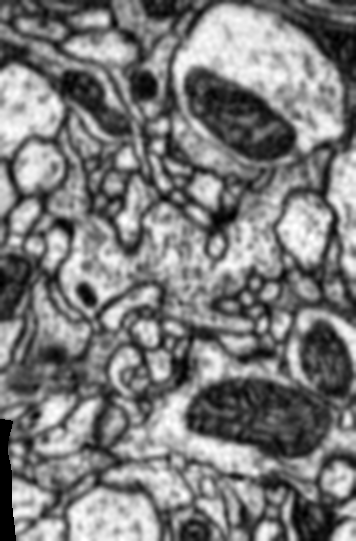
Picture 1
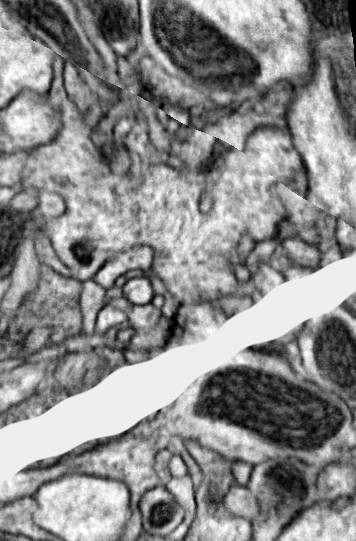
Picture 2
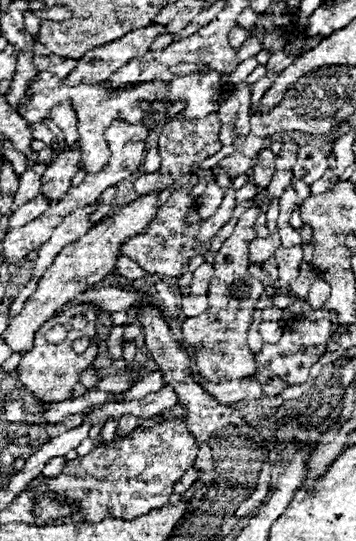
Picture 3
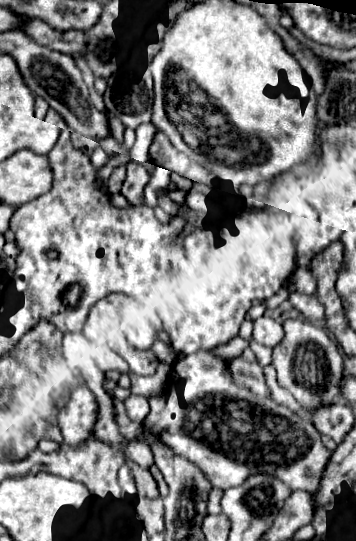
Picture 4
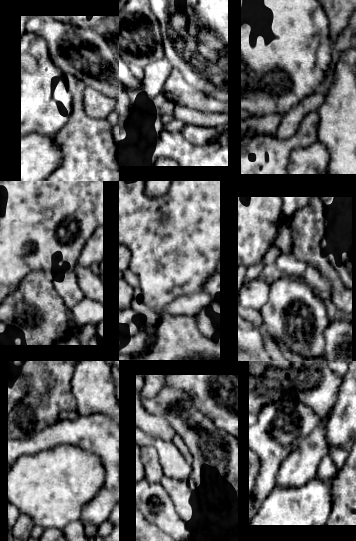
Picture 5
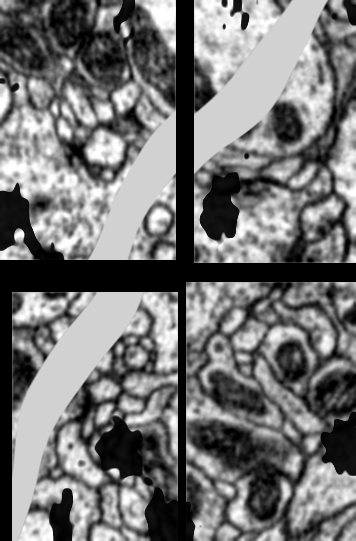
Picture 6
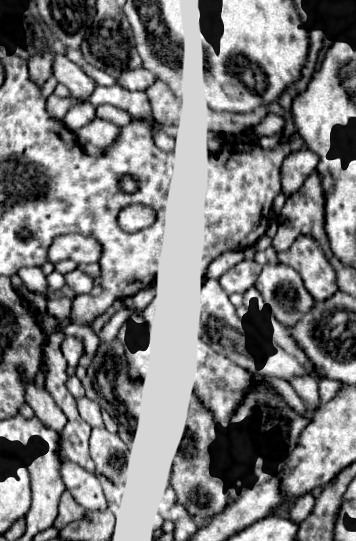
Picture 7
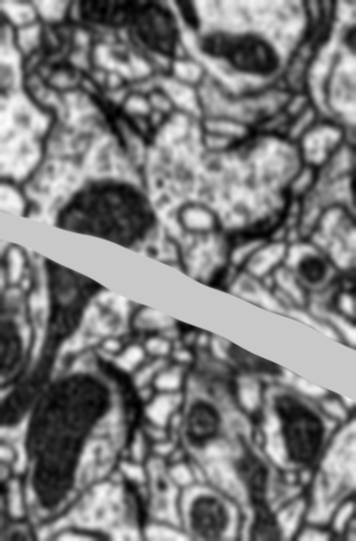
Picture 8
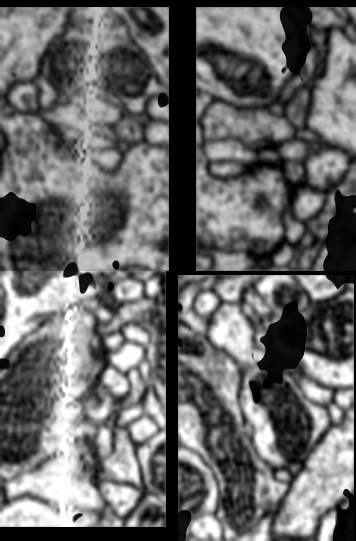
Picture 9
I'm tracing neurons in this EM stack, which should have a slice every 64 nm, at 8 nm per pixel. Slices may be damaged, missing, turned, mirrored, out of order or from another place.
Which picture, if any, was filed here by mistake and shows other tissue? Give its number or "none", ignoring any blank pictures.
3

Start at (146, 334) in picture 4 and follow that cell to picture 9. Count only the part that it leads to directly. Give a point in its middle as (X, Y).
(130, 290)

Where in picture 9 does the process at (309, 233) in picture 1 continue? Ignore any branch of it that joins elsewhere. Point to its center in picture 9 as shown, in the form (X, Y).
(324, 168)

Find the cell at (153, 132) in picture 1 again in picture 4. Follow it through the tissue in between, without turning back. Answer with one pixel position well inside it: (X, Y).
(228, 94)

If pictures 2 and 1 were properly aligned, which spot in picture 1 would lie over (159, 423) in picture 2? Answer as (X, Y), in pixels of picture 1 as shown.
(149, 431)

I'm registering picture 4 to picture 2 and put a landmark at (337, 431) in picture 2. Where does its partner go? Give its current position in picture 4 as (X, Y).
(306, 456)

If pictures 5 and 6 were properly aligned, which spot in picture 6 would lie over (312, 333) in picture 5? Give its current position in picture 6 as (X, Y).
(307, 380)

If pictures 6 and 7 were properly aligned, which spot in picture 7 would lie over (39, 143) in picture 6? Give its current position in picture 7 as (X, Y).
(24, 122)

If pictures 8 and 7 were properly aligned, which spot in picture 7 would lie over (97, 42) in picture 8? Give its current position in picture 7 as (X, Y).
(53, 48)

